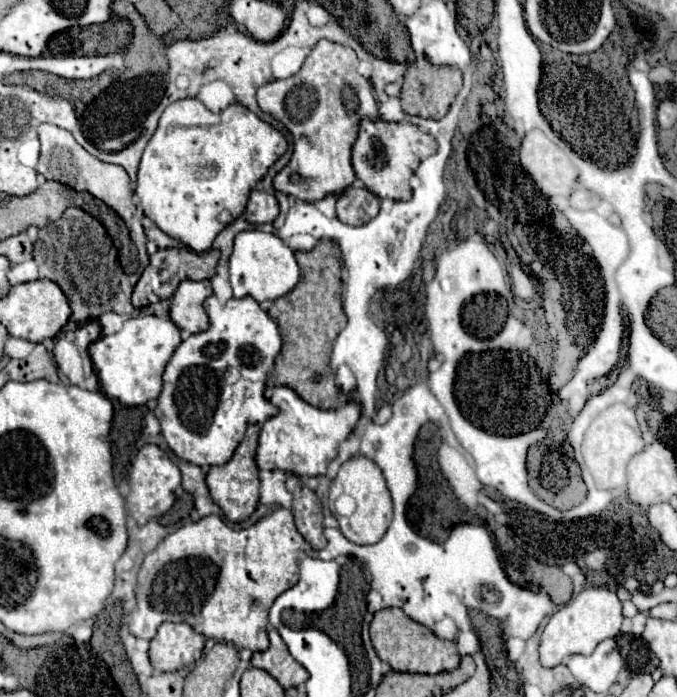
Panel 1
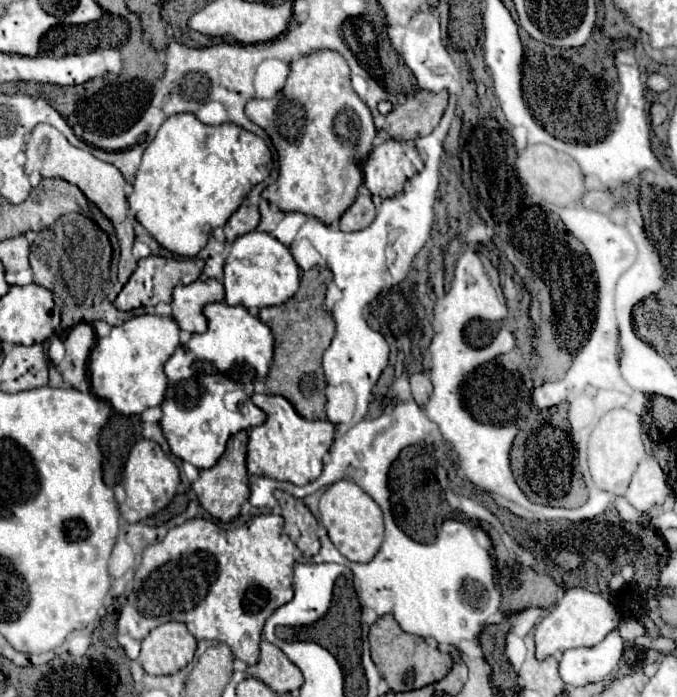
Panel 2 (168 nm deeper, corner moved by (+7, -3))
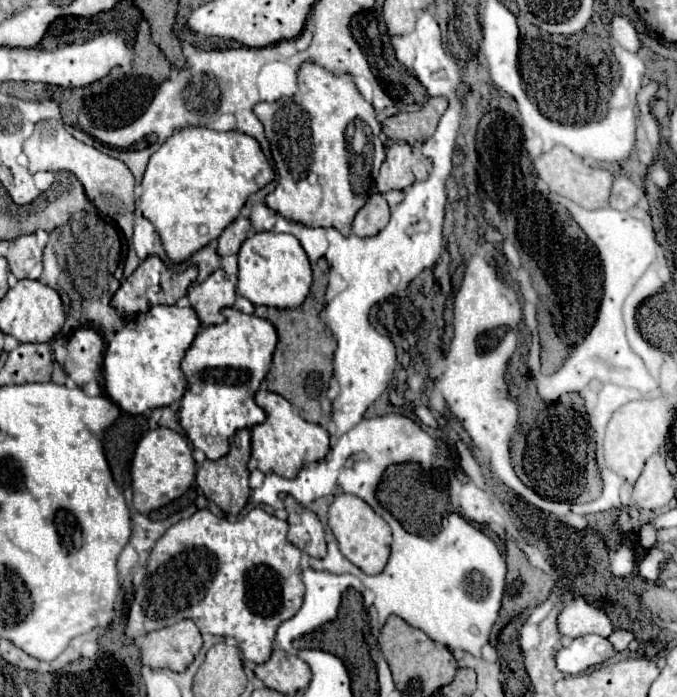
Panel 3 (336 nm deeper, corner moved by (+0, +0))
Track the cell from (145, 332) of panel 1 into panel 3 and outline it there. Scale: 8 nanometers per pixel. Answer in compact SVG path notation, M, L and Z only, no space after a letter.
M152 305L146 313L138 313L132 321L128 321L120 331L114 333L112 341L106 347L104 353L104 389L106 395L118 403L126 413L140 415L146 409L166 407L182 399L186 381L180 371L180 361L190 347L190 343L196 337L196 331L200 329L200 321L194 315L192 307L176 307L176 305Z

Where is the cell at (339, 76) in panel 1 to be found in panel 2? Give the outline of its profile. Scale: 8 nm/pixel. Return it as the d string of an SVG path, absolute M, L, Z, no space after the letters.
M331 50L293 60L285 88L271 100L251 100L245 106L245 114L267 132L279 156L279 178L273 186L263 190L263 198L283 212L303 212L323 224L337 222L357 198L357 188L363 184L361 164L369 156L377 136L367 104L351 88L347 60Z

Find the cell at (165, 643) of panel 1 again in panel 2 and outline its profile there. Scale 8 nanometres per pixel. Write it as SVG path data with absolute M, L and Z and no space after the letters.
M167 622L153 628L141 640L137 662L151 676L175 674L185 668L195 654L195 638L181 622Z

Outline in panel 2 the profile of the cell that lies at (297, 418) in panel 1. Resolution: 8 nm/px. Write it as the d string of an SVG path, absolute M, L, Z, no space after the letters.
M253 394L253 404L259 406L265 414L267 420L263 422L263 426L251 428L249 432L249 444L247 444L247 472L249 474L257 474L257 476L269 476L273 480L281 480L281 482L291 482L295 486L305 486L311 480L315 480L321 474L323 468L323 456L327 454L331 442L333 442L333 434L335 434L335 426L327 420L305 420L301 418L295 408L283 398L283 396L271 396L271 394Z

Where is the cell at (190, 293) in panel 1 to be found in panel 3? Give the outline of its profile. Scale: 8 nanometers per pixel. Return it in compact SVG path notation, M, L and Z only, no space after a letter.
M218 269L206 281L194 285L188 299L202 325L224 323L222 309L232 307L236 301L236 275L226 275Z

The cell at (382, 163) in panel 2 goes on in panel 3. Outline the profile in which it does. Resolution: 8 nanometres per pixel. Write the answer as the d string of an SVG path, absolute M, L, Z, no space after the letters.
M396 143L386 149L386 161L380 167L376 177L376 187L380 193L388 193L392 189L406 189L410 187L416 177L406 159L412 157L412 149L406 143Z

